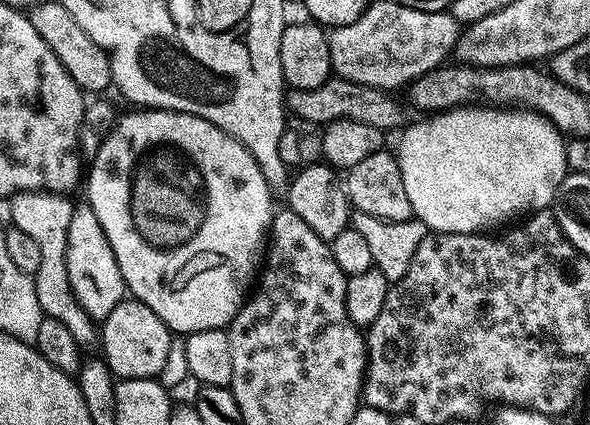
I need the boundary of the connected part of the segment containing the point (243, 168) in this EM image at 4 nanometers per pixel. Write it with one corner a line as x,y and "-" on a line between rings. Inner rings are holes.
144,109
144,117
139,117
139,115
133,114
131,118
124,122
120,127
115,126
113,130
109,132
106,136
107,139
103,141
98,147
98,156
94,159
94,165
92,171
88,173
88,179
90,175
90,196
88,196
89,205
95,211
96,215
99,217
99,223
103,227
104,234
107,235
108,243
112,247
112,253
115,254
116,263
119,266
120,273
123,275
123,281
125,286
128,288
129,294
135,299
139,299
144,305
148,305
148,309
152,309
152,313
156,313
156,317
160,317
160,321
164,321
166,326
170,328
171,332
174,333
189,333
191,331
207,331
208,329
226,329
229,328
230,323
236,316
238,316
238,308
243,306
247,302
248,295
244,292
249,292
251,290
250,282
255,282
256,271
254,275
253,267
263,262
264,259
264,247
261,247
260,242
262,242
265,237
267,240
268,232
272,227
272,206
270,207
270,194
272,194
272,188
269,183
266,182
264,173
258,167
258,163
250,156
250,151
243,144
238,142
238,140
232,138
227,131
220,130
219,127
214,123
209,123
204,121
200,117
195,115
186,115
182,111
163,111
161,109

